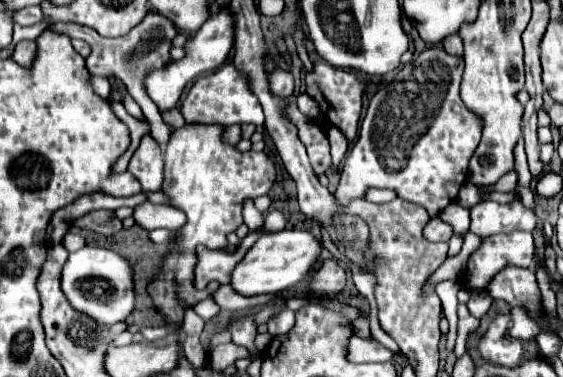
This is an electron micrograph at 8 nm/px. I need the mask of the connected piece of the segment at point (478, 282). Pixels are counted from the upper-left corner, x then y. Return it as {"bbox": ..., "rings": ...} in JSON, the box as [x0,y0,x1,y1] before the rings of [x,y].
{"bbox":[462,231,534,291],"rings":[[[514,231],[498,233],[482,239],[482,245],[470,255],[462,275],[462,285],[470,291],[486,291],[490,279],[508,265],[530,267],[534,259],[532,233]]]}

